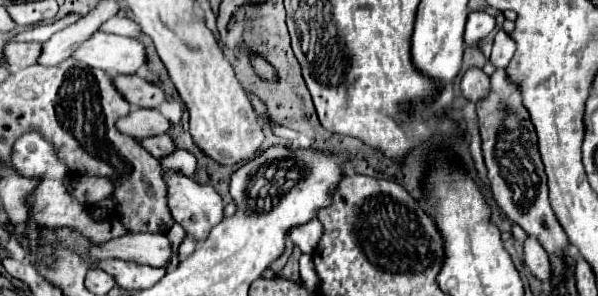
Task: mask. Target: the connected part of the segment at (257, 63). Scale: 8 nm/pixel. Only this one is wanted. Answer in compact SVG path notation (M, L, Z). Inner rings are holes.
M254 56L254 58L252 58L252 64L254 64L256 72L258 72L262 78L268 78L268 80L276 80L276 72L272 70L272 66L270 66L266 60L262 60L260 56Z

